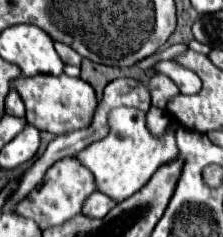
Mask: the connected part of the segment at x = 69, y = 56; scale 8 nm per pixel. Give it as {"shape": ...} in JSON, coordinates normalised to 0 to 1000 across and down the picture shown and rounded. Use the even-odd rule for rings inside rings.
{"shape":[[[247,177],[247,211],[256,211],[256,228],[274,236],[274,253],[283,253],[291,270],[363,278],[363,253],[372,253],[372,236],[363,236],[363,228],[345,228],[345,219],[327,219],[327,203],[309,203],[309,194],[274,186],[274,177]]]}

